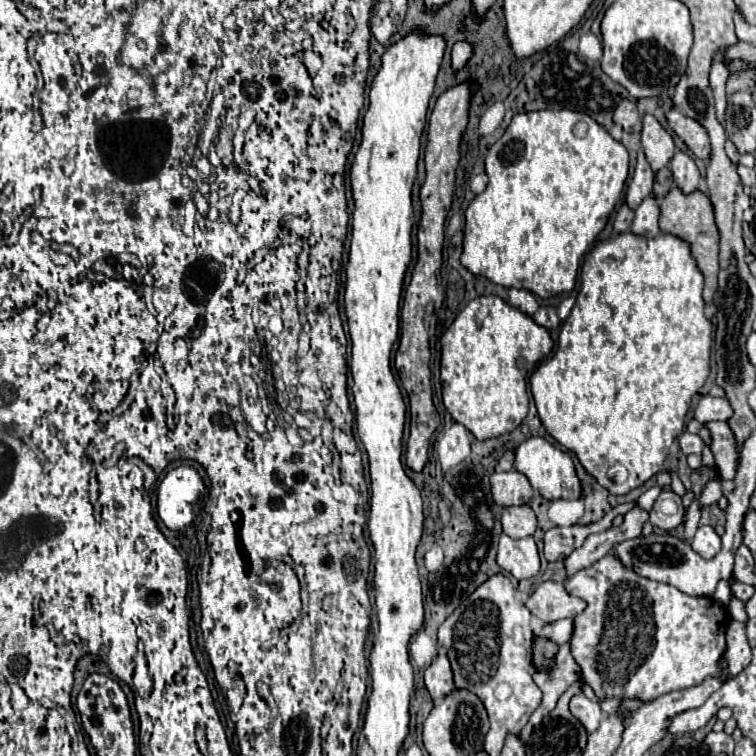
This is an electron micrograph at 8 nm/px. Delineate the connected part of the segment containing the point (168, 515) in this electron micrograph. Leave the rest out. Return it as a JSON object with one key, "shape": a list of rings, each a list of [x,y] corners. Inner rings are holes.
{"shape":[[[191,466],[167,472],[157,490],[157,516],[169,530],[183,530],[199,512],[199,496],[205,490],[201,476]]]}

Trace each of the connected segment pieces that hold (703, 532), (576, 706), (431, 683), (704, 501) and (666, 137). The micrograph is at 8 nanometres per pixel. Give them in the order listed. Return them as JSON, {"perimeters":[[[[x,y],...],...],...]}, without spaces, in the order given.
{"perimeters":[[[[699,526],[691,548],[701,554],[703,558],[713,558],[719,550],[721,550],[721,538],[717,536],[717,532],[713,530],[713,526]]],[[[583,694],[571,698],[571,714],[585,726],[585,730],[587,730],[589,734],[597,730],[601,718],[603,718],[603,712],[601,712],[599,704],[593,702],[593,700],[589,700],[589,698],[583,696]]],[[[439,646],[439,654],[431,662],[431,666],[425,670],[425,686],[435,702],[441,702],[441,698],[445,698],[455,688],[453,670],[449,666],[449,658],[443,646]]],[[[719,478],[707,480],[705,486],[701,488],[701,494],[699,494],[699,508],[715,504],[721,496],[723,496],[723,492],[721,492],[721,480]]],[[[651,114],[643,116],[643,130],[641,130],[641,146],[647,156],[647,162],[657,172],[665,168],[675,154],[673,136],[659,124],[659,120]]]]}

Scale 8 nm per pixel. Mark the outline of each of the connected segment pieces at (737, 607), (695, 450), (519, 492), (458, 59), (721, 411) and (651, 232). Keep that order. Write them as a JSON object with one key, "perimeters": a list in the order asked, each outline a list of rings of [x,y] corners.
{"perimeters":[[[[733,597],[728,605],[729,613],[731,617],[739,622],[747,622],[748,616],[745,611],[745,604]]],[[[683,432],[679,436],[679,446],[683,450],[683,454],[701,454],[705,442],[697,436],[697,434],[691,434],[691,432]]],[[[517,470],[493,472],[491,474],[491,492],[493,492],[493,500],[499,506],[529,504],[529,500],[533,498],[533,486],[529,484],[527,476]]],[[[467,40],[455,42],[453,48],[451,48],[451,66],[453,66],[453,70],[461,70],[471,56],[473,56],[471,42],[467,42]]],[[[701,396],[701,400],[695,406],[695,420],[701,424],[723,420],[727,422],[733,416],[733,408],[727,398],[715,398],[715,396]]],[[[655,196],[645,198],[645,202],[641,202],[641,206],[637,206],[631,230],[645,238],[653,238],[661,232],[659,230],[659,202]]]]}

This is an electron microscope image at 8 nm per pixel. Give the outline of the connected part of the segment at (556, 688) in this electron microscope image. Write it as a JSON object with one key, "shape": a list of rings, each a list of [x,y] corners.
{"shape":[[[567,642],[567,644],[561,644],[559,654],[555,656],[555,666],[553,666],[551,670],[535,672],[535,676],[533,676],[535,684],[537,684],[537,686],[541,688],[541,692],[543,692],[543,702],[541,702],[541,706],[533,712],[533,716],[531,716],[531,720],[529,720],[531,726],[537,726],[537,724],[541,722],[541,718],[543,718],[545,714],[549,714],[549,712],[555,708],[559,696],[579,678],[579,674],[581,674],[581,668],[577,666],[577,662],[575,662],[573,656],[571,656],[569,642]]]}

